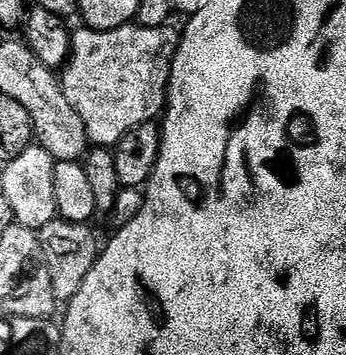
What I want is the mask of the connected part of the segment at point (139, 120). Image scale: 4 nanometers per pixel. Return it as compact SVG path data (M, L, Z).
M137 22L104 32L86 26L74 29L71 56L62 69L61 83L69 106L81 114L92 145L118 145L134 128L152 123L166 109L171 63L179 38L180 33L171 26L143 28Z

